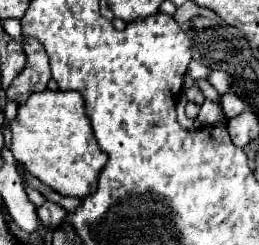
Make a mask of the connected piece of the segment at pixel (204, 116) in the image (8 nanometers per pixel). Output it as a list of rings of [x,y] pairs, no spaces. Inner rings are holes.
[[[206,99],[204,105],[202,105],[202,109],[200,109],[200,113],[198,113],[198,121],[200,121],[202,125],[212,125],[212,123],[218,121],[220,113],[222,113],[220,107],[218,107],[216,103],[212,103],[210,99]]]

